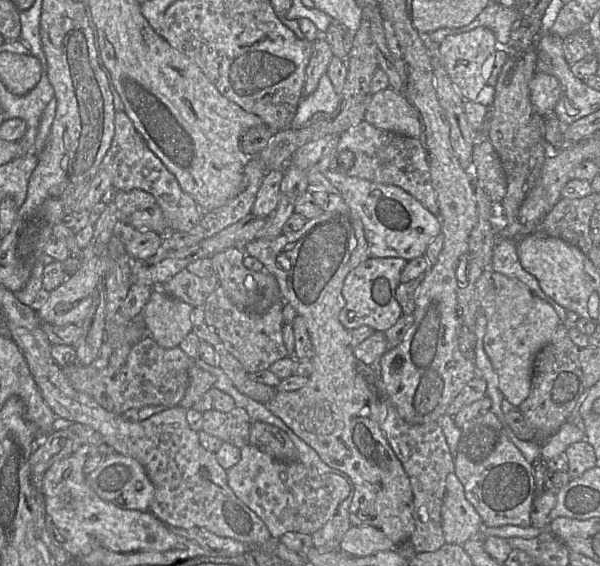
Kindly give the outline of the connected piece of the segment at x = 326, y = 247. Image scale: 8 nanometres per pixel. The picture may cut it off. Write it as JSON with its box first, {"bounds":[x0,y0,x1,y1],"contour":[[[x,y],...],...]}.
{"bounds":[243,209,415,546],"contour":[[[349,209],[340,211],[324,211],[323,214],[308,220],[299,231],[289,234],[282,233],[273,239],[254,239],[245,245],[243,250],[246,255],[255,257],[261,261],[265,269],[275,276],[280,287],[282,298],[293,306],[298,315],[302,316],[306,320],[310,339],[314,347],[314,356],[311,359],[313,370],[308,378],[307,384],[296,391],[276,391],[275,396],[264,405],[274,415],[281,418],[297,436],[310,445],[326,464],[332,468],[341,470],[352,479],[355,487],[354,497],[349,507],[349,520],[352,526],[374,526],[380,529],[395,546],[398,546],[404,541],[408,541],[415,529],[413,518],[413,493],[409,478],[380,427],[380,401],[376,392],[376,367],[365,365],[354,356],[353,348],[350,346],[351,330],[347,330],[339,321],[339,313],[345,306],[345,299],[341,293],[344,280],[351,270],[369,258],[369,247],[364,235],[362,222],[357,215],[352,213]]]}

